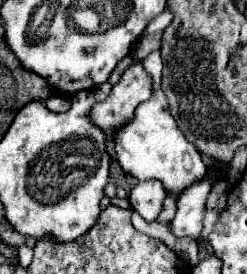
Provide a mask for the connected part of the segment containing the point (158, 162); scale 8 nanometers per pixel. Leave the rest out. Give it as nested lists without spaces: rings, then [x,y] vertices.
[[[160,50],[150,53],[142,63],[153,79],[153,97],[141,103],[135,109],[135,117],[129,123],[117,127],[117,131],[113,133],[117,161],[125,173],[131,173],[137,179],[161,179],[165,191],[179,195],[191,183],[205,177],[205,165],[201,155],[195,151],[195,145],[185,139],[185,135],[177,127],[175,117],[169,113],[167,99],[161,91],[163,59]]]

